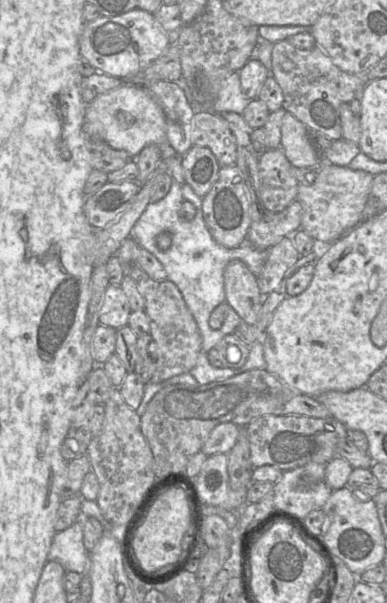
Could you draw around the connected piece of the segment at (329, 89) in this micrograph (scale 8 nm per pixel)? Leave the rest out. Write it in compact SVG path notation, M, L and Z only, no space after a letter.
M286 39L273 43L270 74L282 89L282 108L304 123L310 132L320 133L330 140L342 139L339 108L341 104L359 98L365 86L365 72L344 72L318 46L299 49Z

